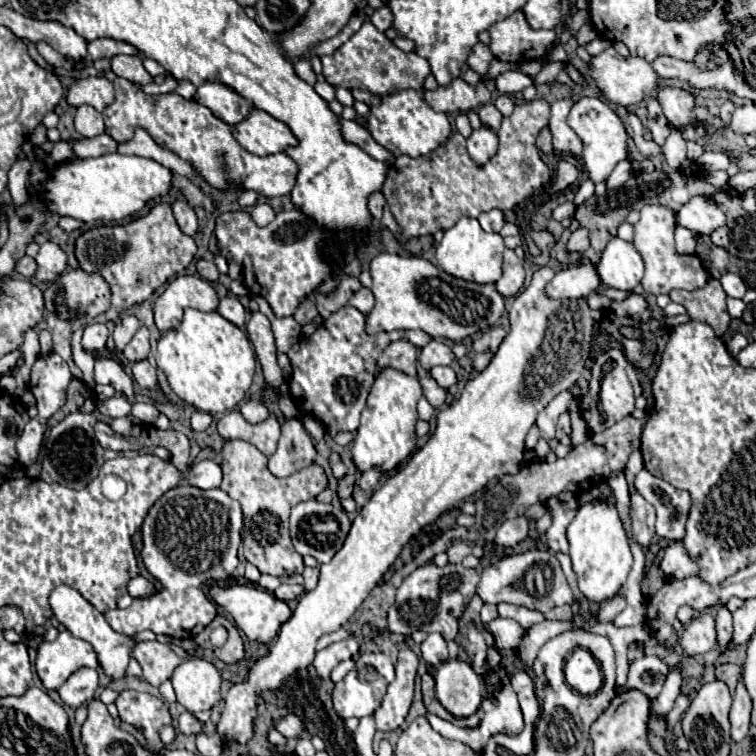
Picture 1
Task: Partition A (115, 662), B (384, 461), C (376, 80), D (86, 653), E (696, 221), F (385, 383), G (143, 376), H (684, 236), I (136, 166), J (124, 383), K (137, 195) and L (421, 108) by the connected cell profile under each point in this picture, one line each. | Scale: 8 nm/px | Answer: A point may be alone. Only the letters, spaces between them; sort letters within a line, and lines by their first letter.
A
B F
C
D
E
G
H
I K
J
L

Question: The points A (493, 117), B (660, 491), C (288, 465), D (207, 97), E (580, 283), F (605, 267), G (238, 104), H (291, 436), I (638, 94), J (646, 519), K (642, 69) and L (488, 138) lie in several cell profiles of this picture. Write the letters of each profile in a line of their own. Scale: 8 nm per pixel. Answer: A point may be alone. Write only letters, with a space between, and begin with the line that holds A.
A
B
C H
D G
E
F
I K
J
L

